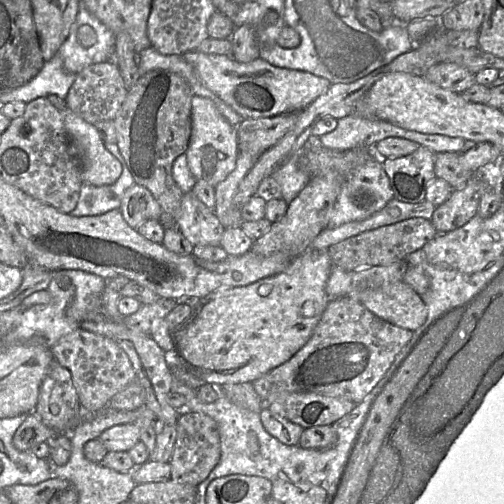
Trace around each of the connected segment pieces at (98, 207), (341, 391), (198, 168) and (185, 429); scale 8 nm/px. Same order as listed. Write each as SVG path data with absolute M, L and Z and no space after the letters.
M105 143L105 145L122 164L123 170L121 176L115 183L104 186L94 186L82 181L79 200L75 209L70 213L71 216L96 216L113 209L119 209L125 191L135 184L117 144Z
M357 298L330 299L320 321L307 343L287 362L253 382L259 397L265 401L281 392L313 393L361 403L368 394L377 395L397 369L395 357L411 340L413 331L385 321L370 312Z
M217 96L193 97L191 109L191 135L185 152L188 166L197 180L204 180L210 186L218 183L235 169L238 156L237 126L232 125L218 110L214 98Z
M182 411L176 425L176 441L172 457L170 480L197 486L205 481L221 458L219 427L214 419L200 412Z

